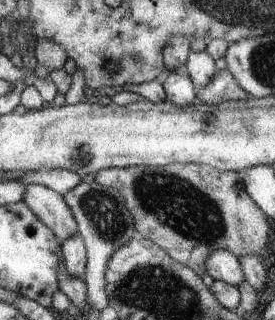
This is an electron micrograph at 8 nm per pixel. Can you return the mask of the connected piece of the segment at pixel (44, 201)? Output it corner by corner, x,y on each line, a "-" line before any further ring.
29,184
25,198
21,199
21,202
36,212
41,223
53,230
62,241
78,233
77,222
71,210
57,191
43,185

